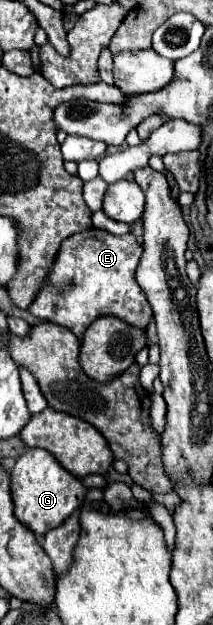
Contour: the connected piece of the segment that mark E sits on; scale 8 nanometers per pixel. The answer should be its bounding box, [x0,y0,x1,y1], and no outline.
[28,227,152,337]

